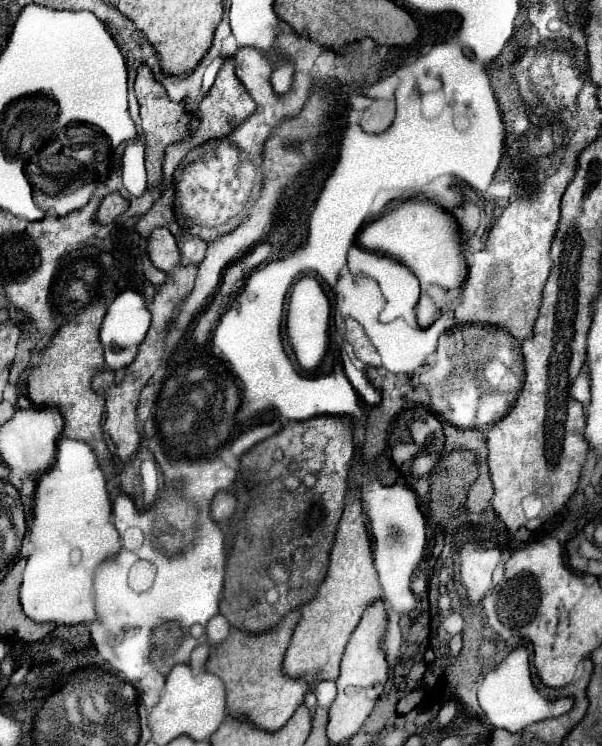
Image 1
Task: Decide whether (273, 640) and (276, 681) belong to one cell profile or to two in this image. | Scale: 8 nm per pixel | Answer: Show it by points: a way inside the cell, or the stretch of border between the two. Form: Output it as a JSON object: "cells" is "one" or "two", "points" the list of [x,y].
{"cells":"one","points":[[269,662]]}

